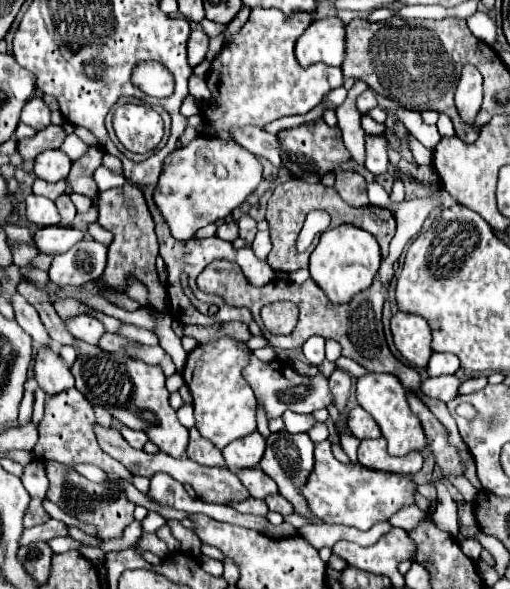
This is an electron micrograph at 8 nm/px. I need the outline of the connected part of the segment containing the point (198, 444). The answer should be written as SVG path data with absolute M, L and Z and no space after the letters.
M189 428L189 434L191 434L191 438L189 438L189 446L187 446L187 456L191 460L195 460L197 464L203 464L203 466L225 466L221 450L211 446L211 442L207 442L197 432L197 428Z

